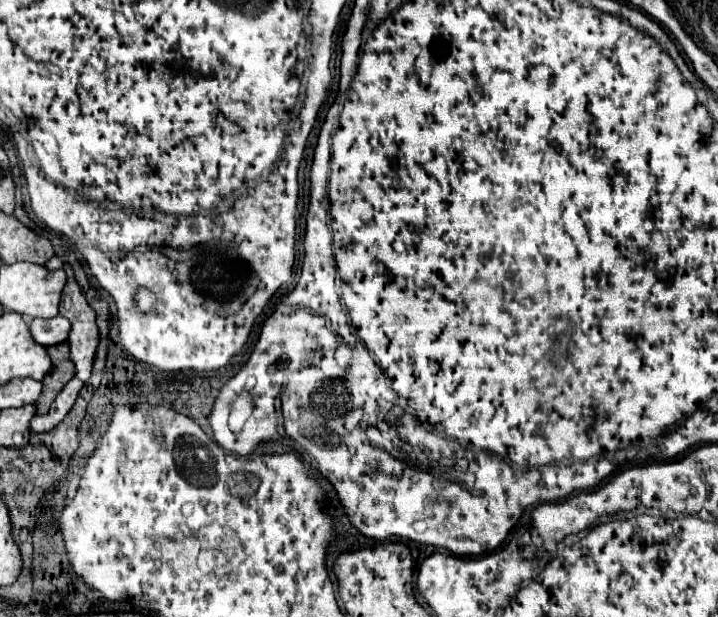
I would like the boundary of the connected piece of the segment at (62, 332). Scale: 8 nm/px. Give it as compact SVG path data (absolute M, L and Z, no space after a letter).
M57 315L57 317L51 317L51 319L33 319L29 329L31 329L33 339L39 345L49 347L49 345L59 345L67 339L71 323L65 317Z

